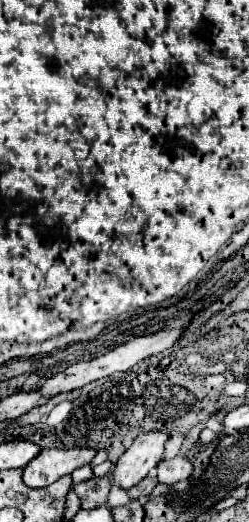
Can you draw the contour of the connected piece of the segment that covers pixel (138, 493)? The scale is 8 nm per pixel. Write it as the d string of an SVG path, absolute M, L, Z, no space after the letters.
M145 477L141 483L137 483L137 485L133 485L131 489L127 489L127 495L129 495L131 499L147 499L147 497L151 495L151 491L153 491L155 485L157 485L157 483L155 483L151 477Z

